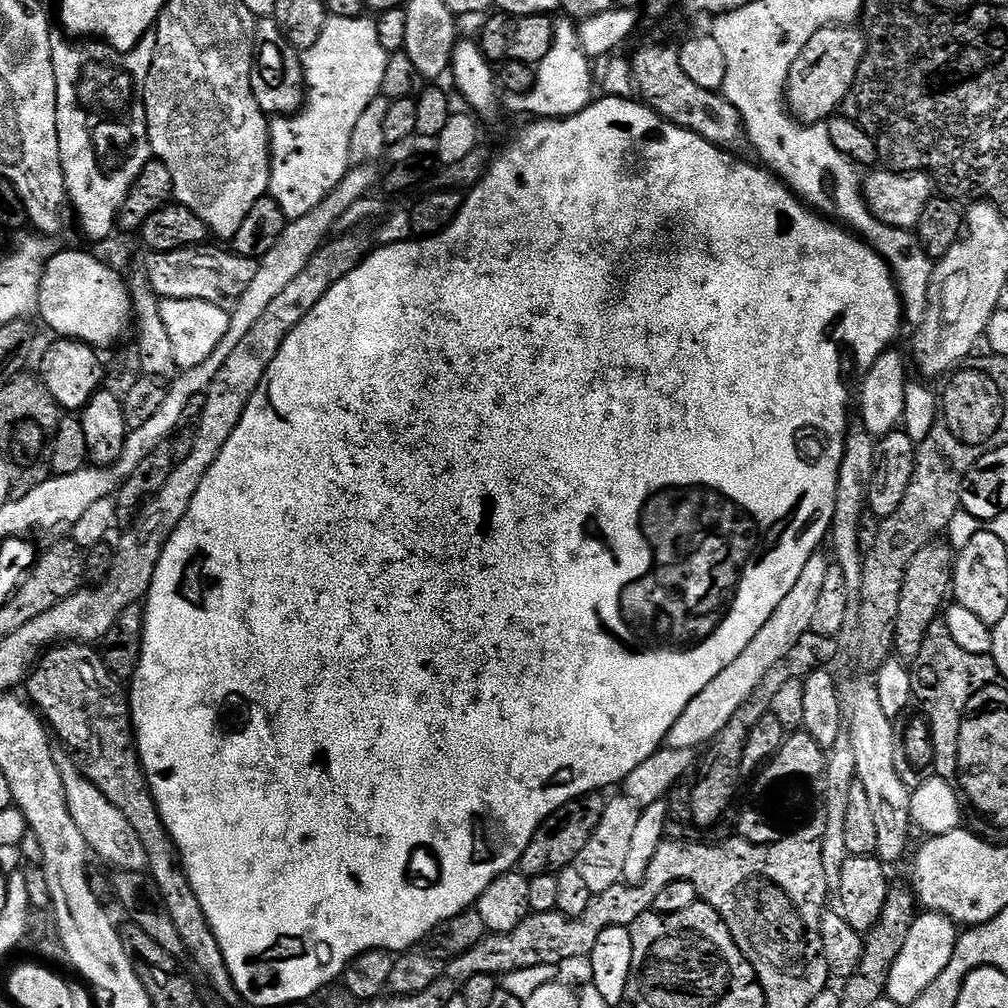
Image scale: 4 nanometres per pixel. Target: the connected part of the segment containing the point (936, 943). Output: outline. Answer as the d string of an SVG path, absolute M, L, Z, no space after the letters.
M921 911L910 926L910 934L890 970L887 999L897 1006L911 1006L922 994L922 990L926 990L930 982L934 982L934 978L946 970L950 954L954 954L957 935L957 925L953 924L949 916L943 916L941 912Z

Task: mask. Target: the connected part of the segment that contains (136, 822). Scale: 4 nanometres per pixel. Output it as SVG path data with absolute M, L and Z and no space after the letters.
M75 642L57 644L48 649L32 669L27 681L27 699L35 706L39 715L50 725L51 731L60 738L69 748L71 759L76 761L80 773L106 798L110 803L118 806L118 811L124 815L126 822L130 822L130 830L138 834L138 842L142 842L142 850L146 850L148 859L147 875L158 886L162 898L166 902L166 910L170 910L170 919L178 930L178 935L184 943L187 959L196 963L198 971L204 975L206 983L212 987L212 992L220 1000L228 1004L241 1003L240 991L234 986L230 970L226 966L226 958L222 954L222 946L218 946L218 938L214 938L214 930L210 930L210 922L206 922L206 910L202 910L202 902L198 902L198 894L194 894L194 886L190 886L190 878L180 862L180 851L172 841L172 835L166 830L162 822L162 814L156 805L152 787L144 773L140 761L140 751L136 749L136 729L132 727L132 706L129 693L125 685L116 679L114 674L104 665L104 657L95 647Z

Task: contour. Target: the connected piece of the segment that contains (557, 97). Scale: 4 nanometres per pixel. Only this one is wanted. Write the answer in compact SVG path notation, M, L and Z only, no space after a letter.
M560 18L554 23L554 42L546 58L535 65L540 92L539 115L545 120L563 120L586 110L594 99L592 93L592 68L590 59L583 52L580 43L577 21L571 18Z

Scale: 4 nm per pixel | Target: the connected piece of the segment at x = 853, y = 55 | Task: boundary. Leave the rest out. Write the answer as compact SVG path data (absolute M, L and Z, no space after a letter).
M833 26L818 30L818 34L814 34L806 46L802 46L802 54L794 58L786 89L787 111L802 124L827 121L848 97L865 50L864 33L859 27Z

